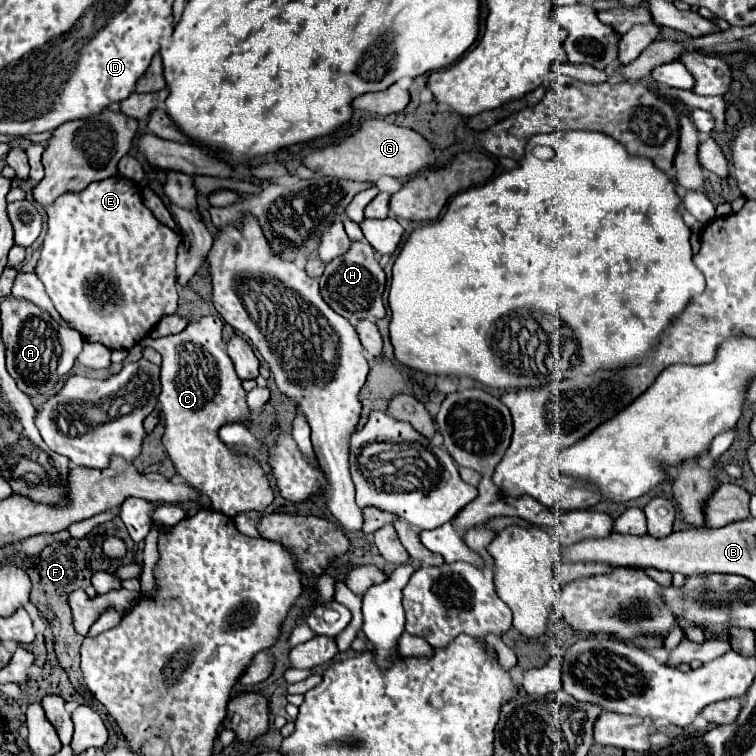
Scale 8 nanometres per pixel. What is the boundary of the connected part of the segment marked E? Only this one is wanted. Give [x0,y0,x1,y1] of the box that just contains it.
[36,176,182,350]

